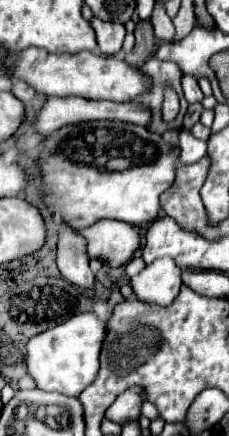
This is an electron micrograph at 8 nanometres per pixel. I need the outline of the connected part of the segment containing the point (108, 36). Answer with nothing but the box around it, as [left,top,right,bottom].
[91,18,125,54]

